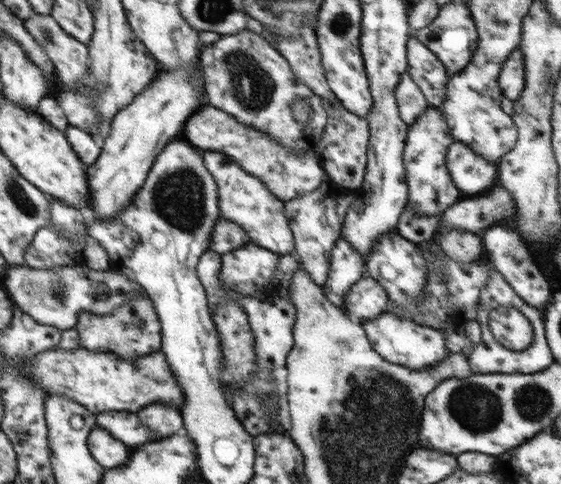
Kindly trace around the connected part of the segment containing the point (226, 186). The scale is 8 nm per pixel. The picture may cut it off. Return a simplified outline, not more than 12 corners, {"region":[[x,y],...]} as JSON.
{"region":[[205,150],[221,218],[293,254],[285,202],[233,157]]}

